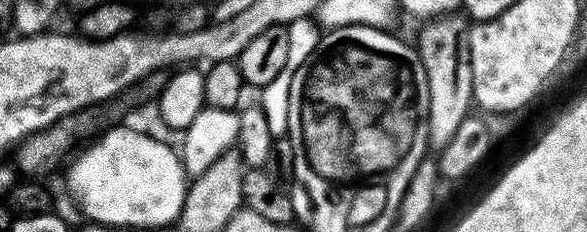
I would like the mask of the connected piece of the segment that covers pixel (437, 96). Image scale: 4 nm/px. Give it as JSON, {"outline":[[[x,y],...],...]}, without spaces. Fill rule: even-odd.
{"outline":[[[434,17],[421,24],[422,32],[418,35],[418,55],[422,58],[422,71],[426,74],[426,91],[430,94],[430,119],[428,118],[428,139],[438,149],[448,146],[450,139],[460,127],[460,123],[471,114],[474,103],[474,82],[470,49],[464,42],[464,27],[458,17]]]}

